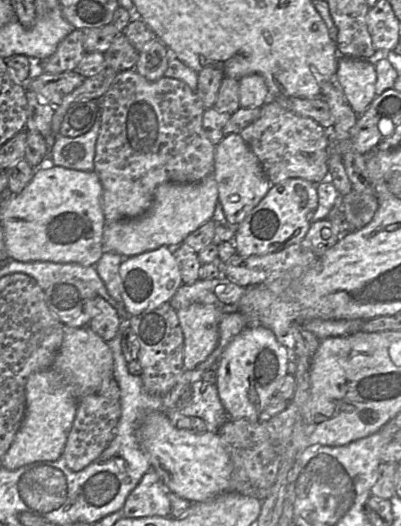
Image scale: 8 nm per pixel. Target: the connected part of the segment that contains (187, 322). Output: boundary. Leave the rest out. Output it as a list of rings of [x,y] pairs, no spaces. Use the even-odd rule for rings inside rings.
[[[195,303],[177,311],[177,316],[184,335],[184,369],[193,370],[217,347],[219,341],[218,324],[222,311],[212,304]]]

